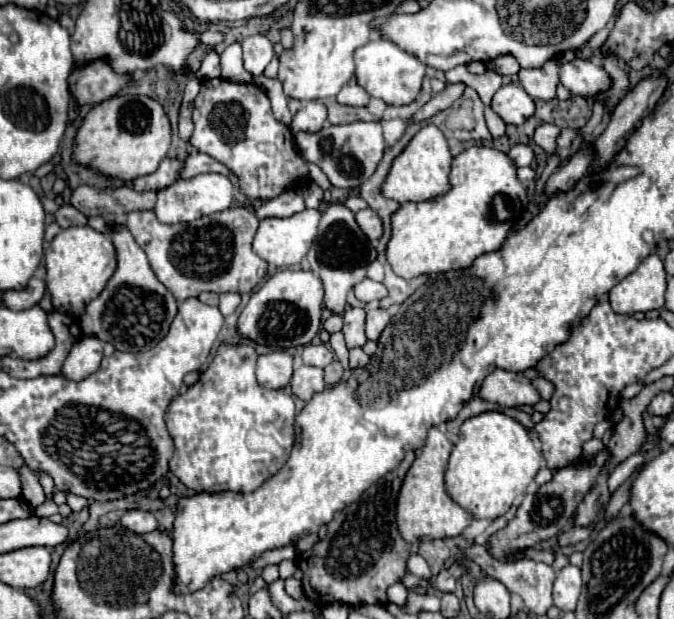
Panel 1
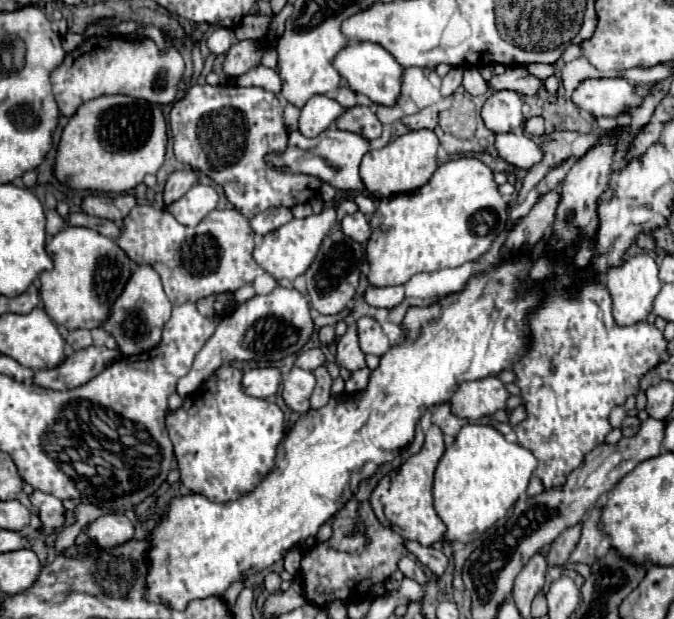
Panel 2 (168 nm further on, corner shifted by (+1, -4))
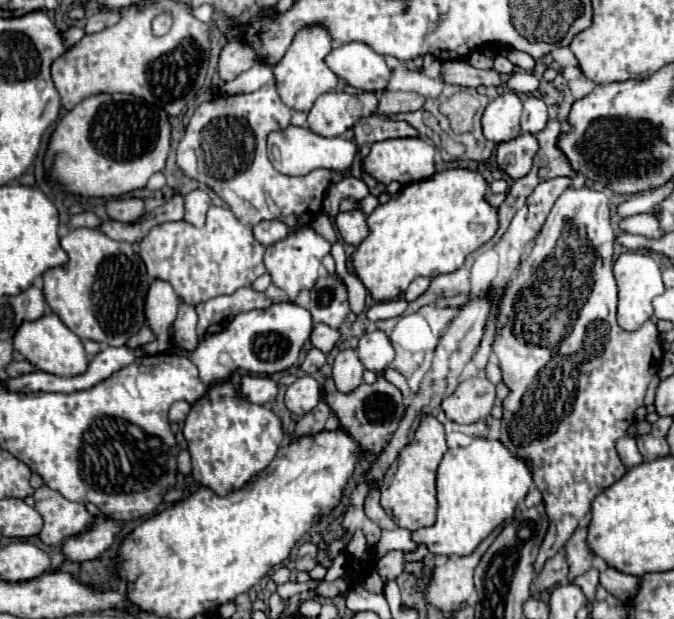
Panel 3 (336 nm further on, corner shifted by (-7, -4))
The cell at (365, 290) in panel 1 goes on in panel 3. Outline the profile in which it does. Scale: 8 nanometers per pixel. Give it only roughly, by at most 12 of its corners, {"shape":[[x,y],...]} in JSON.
{"shape":[[416,277],[404,293],[406,301],[418,299],[428,287],[430,277]]}

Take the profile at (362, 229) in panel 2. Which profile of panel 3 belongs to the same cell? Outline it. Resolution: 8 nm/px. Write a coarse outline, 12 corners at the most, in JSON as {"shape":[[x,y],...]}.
{"shape":[[346,211],[336,215],[344,243],[358,245],[368,235],[366,215]]}

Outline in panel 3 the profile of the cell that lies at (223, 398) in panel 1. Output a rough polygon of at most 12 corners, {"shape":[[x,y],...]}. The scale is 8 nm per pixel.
{"shape":[[240,375],[192,405],[192,475],[218,495],[266,469],[284,437]]}

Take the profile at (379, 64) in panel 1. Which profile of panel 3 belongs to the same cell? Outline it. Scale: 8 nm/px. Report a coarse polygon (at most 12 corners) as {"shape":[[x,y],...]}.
{"shape":[[366,43],[334,47],[324,63],[348,85],[384,91],[390,67]]}

